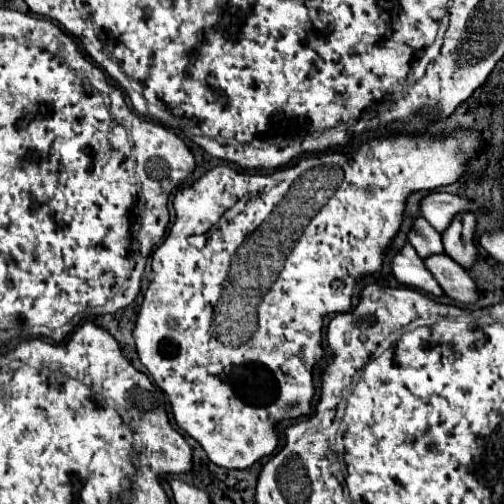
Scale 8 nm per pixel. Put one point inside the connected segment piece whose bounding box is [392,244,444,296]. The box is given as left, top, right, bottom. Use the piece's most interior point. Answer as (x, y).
(408, 267)

